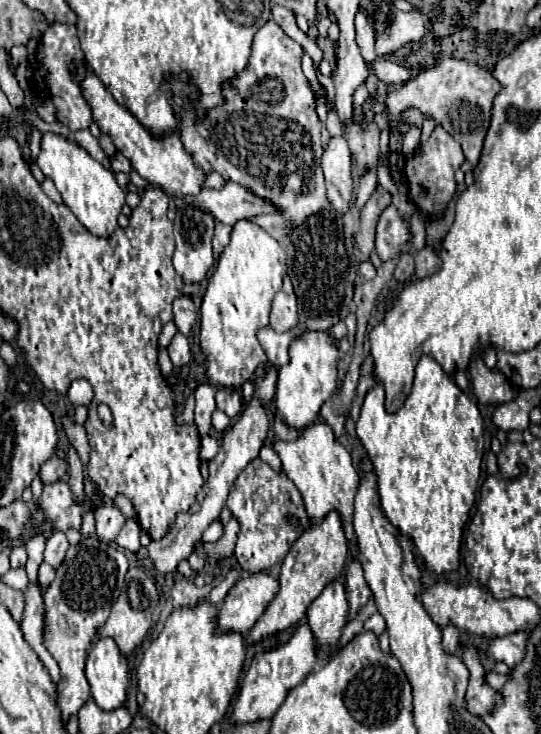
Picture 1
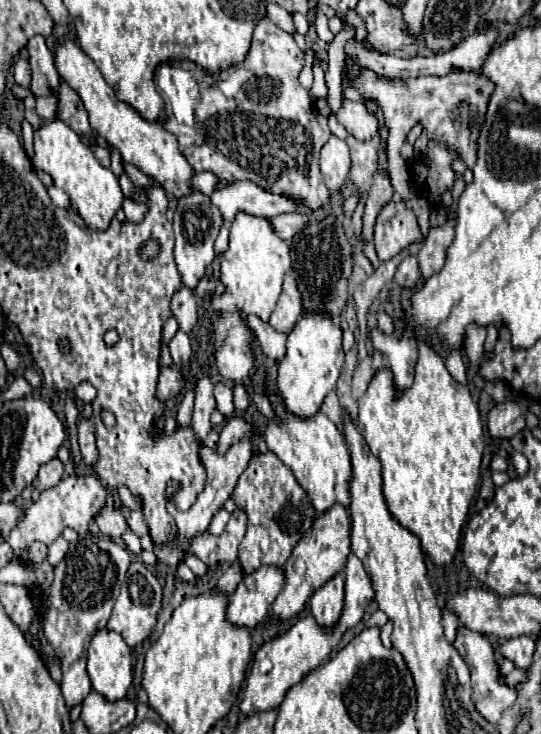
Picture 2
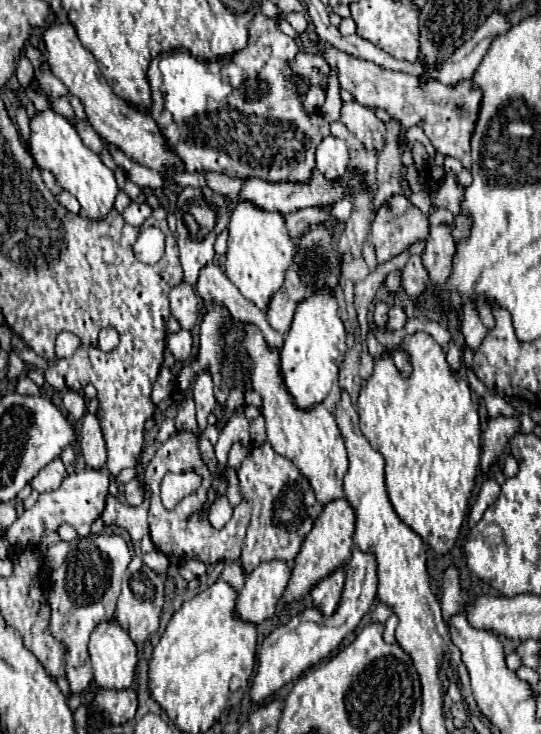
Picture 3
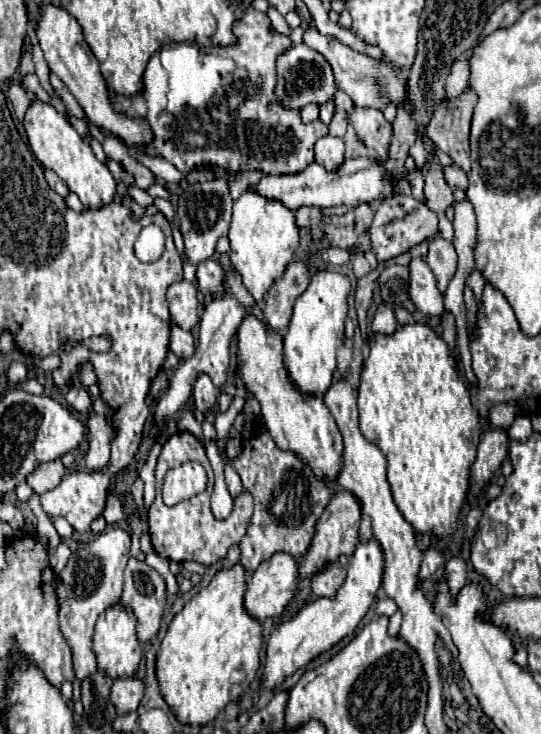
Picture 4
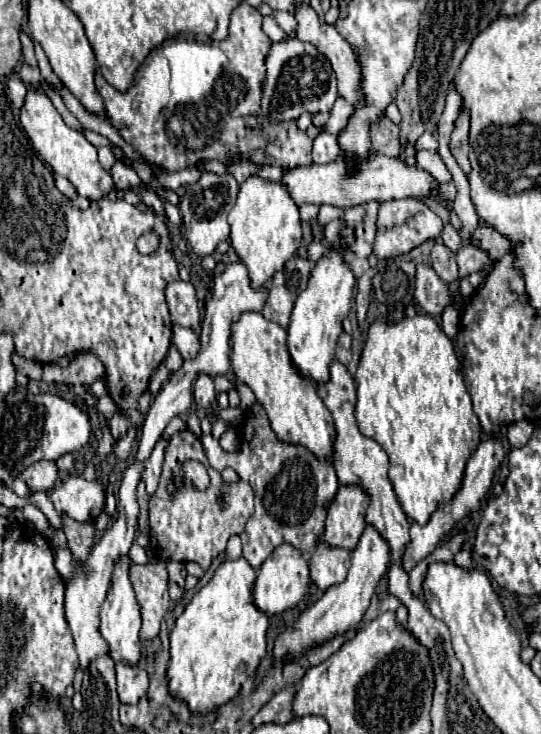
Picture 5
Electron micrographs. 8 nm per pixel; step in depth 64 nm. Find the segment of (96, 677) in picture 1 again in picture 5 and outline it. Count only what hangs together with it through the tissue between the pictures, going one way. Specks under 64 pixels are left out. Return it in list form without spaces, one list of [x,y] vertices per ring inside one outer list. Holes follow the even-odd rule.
[[[128,556],[124,560],[118,560],[116,572],[114,572],[114,584],[100,610],[100,634],[108,642],[108,656],[114,662],[124,662],[128,666],[136,666],[140,660],[140,650],[142,650],[142,644],[138,638],[140,608],[136,604],[136,596],[134,596],[130,580],[128,580],[128,562],[130,562]]]

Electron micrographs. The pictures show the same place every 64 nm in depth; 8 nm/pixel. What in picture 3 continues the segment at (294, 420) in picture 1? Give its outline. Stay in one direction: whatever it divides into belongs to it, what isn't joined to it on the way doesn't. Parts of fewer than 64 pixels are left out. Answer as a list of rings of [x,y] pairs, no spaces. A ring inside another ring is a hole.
[[[314,292],[296,308],[290,332],[280,352],[280,374],[288,394],[300,410],[318,406],[338,380],[338,370],[346,352],[346,332],[338,316],[336,296],[332,292]]]

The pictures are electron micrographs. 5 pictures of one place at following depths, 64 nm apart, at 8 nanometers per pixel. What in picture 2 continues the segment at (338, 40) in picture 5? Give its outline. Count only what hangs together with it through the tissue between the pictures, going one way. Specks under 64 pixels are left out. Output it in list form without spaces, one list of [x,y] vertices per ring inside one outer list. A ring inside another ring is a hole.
[[[362,68],[362,76],[352,86],[360,90],[364,100],[376,100],[384,110],[384,122],[388,128],[388,172],[398,198],[410,200],[414,196],[414,188],[410,188],[412,182],[409,167],[401,157],[400,150],[406,142],[410,128],[416,122],[422,122],[432,140],[440,140],[446,142],[448,146],[454,146],[454,150],[460,154],[466,166],[474,168],[478,152],[478,136],[484,126],[488,100],[496,88],[494,82],[488,80],[484,74],[476,70],[452,68],[444,76],[384,80],[378,78],[374,72]]]

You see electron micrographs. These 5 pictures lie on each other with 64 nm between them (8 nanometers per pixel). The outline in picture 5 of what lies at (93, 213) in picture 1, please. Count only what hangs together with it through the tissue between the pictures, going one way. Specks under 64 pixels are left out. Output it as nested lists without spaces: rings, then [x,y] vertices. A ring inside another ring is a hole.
[[[38,88],[28,90],[24,108],[20,110],[20,124],[22,122],[24,122],[24,130],[33,150],[56,174],[72,182],[78,196],[96,202],[96,200],[106,198],[114,190],[112,176],[100,166],[96,148],[78,130],[72,130],[70,126],[64,124],[62,116],[58,114],[50,98],[44,94],[44,90],[38,90]]]

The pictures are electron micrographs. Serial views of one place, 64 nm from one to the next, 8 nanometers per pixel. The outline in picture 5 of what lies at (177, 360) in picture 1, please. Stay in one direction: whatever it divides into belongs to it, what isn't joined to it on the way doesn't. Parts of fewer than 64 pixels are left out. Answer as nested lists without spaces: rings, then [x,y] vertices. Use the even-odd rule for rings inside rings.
[[[182,326],[172,328],[172,344],[178,348],[178,352],[182,354],[184,360],[194,358],[200,350],[198,336],[190,328],[182,328]]]

